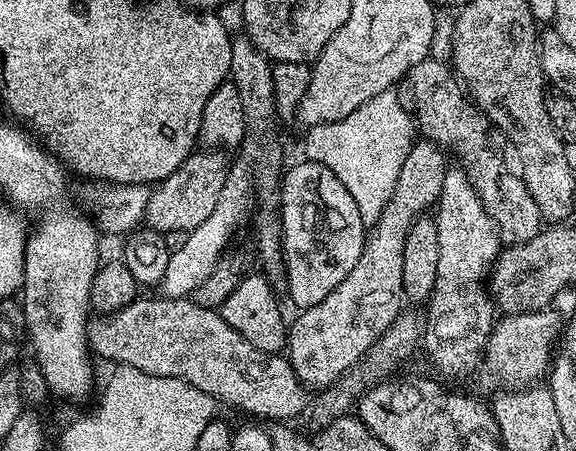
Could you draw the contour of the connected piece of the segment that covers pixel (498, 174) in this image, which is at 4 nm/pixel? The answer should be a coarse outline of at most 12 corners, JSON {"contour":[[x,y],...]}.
{"contour":[[453,68],[410,69],[419,134],[464,168],[507,246],[544,218],[516,147]]}

